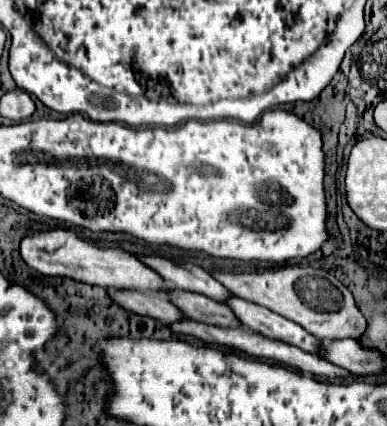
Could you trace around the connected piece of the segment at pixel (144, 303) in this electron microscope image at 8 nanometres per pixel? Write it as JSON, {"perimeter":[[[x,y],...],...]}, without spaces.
{"perimeter":[[[112,292],[112,298],[126,310],[132,310],[142,316],[150,316],[164,326],[174,324],[176,320],[186,320],[184,312],[174,308],[174,304],[168,298],[162,298],[162,294],[152,294],[152,292]]]}

